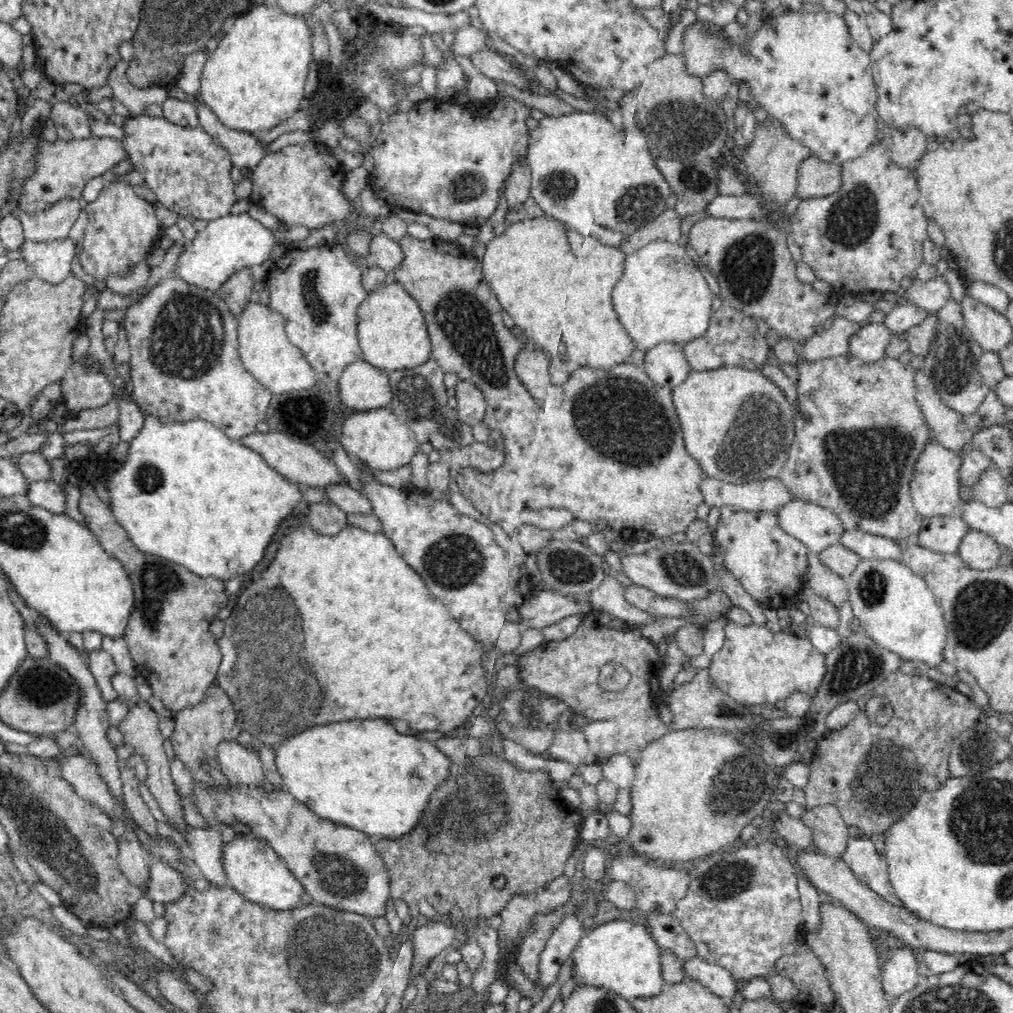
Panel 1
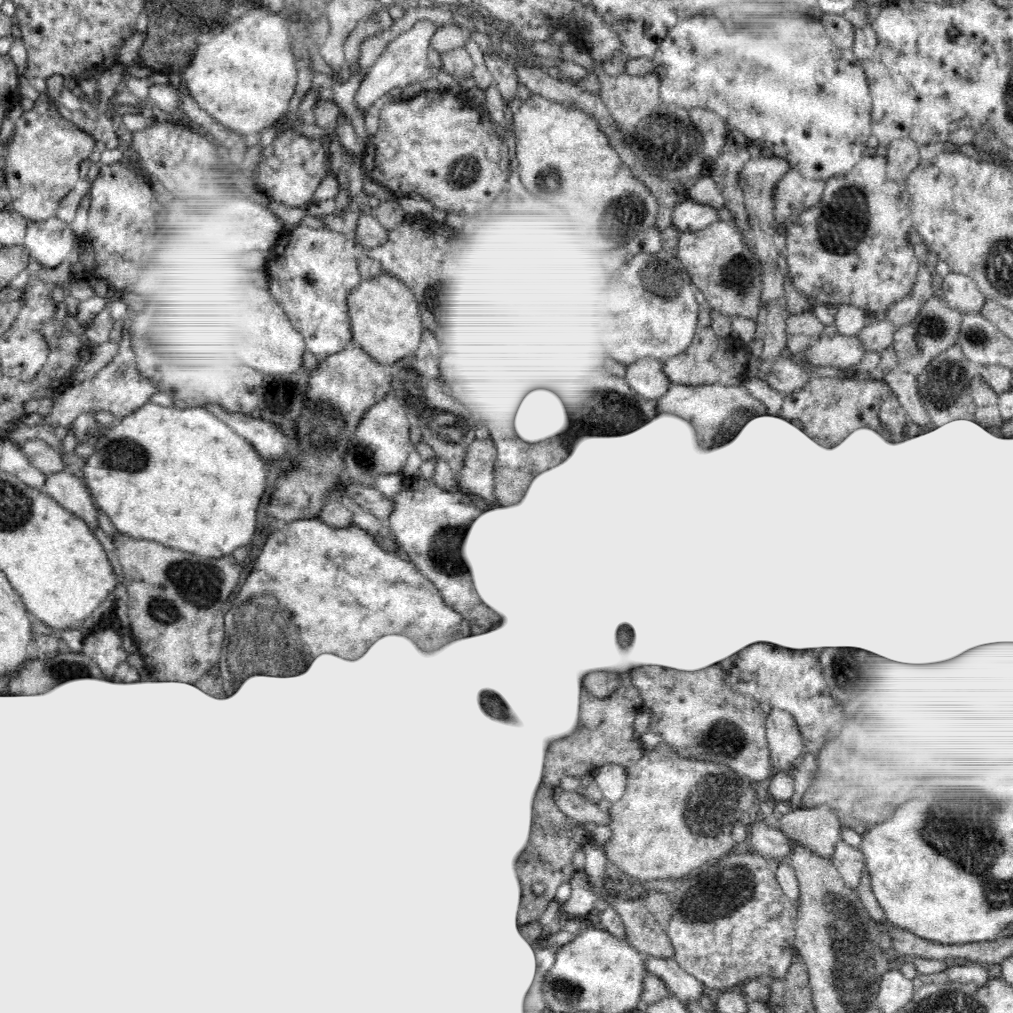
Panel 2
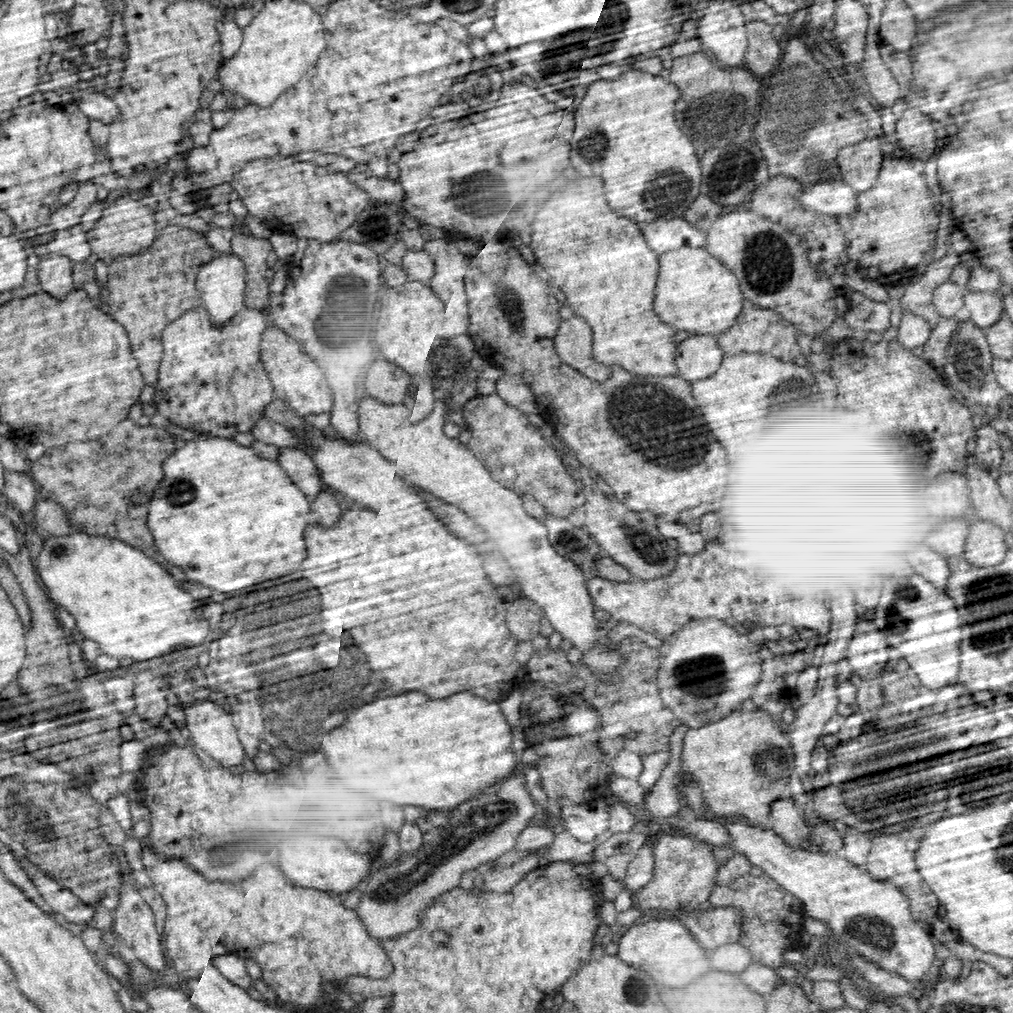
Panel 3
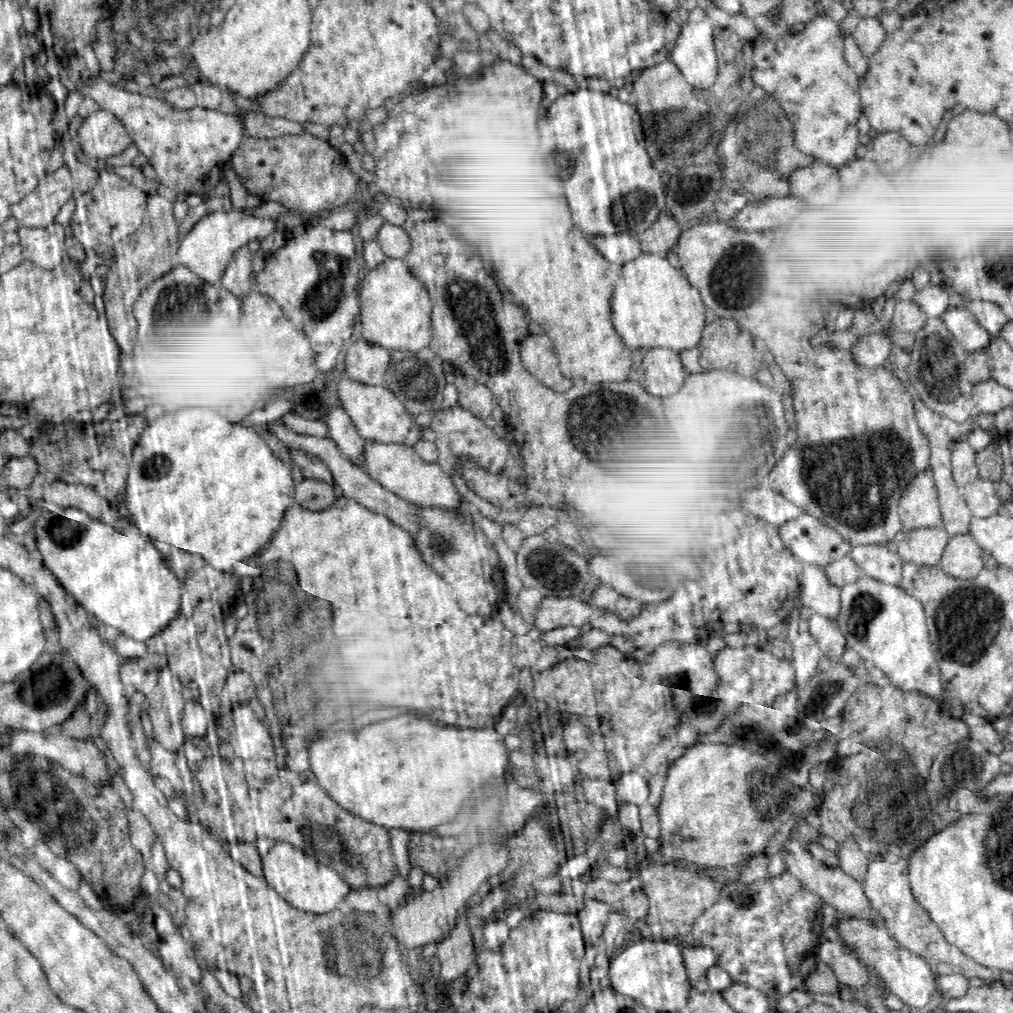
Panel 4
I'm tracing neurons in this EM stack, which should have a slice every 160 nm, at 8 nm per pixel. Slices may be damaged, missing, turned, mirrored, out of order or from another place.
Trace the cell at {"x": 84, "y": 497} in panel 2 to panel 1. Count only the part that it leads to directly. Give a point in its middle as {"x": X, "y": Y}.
{"x": 46, "y": 494}

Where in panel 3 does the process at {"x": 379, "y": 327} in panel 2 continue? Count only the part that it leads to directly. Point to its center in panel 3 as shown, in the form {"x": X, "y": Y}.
{"x": 413, "y": 330}

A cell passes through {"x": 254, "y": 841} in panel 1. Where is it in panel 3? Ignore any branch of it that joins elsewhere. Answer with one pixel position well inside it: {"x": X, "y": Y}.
{"x": 324, "y": 864}

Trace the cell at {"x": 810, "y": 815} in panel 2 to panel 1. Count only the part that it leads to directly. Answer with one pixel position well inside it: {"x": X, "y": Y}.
{"x": 829, "y": 829}

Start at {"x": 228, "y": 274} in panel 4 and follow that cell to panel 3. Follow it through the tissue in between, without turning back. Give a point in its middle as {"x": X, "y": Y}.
{"x": 254, "y": 251}

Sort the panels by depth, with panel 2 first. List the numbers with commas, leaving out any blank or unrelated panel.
2, 1, 4, 3

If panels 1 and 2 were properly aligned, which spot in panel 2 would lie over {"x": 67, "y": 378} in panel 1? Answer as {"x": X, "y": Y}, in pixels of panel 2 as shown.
{"x": 71, "y": 365}

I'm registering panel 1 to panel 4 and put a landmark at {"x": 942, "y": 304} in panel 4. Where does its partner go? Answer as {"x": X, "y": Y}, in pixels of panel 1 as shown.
{"x": 961, "y": 296}

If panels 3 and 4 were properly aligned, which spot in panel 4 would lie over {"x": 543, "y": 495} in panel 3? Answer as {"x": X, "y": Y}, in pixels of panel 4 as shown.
{"x": 520, "y": 509}

